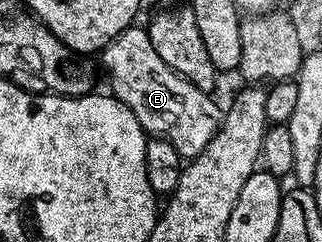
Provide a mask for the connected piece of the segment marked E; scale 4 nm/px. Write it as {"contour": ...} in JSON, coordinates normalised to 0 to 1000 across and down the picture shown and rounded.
{"contour":[[[413,99],[394,124],[379,124],[320,202],[317,240],[320,273],[332,285],[332,322],[345,335],[342,384],[366,421],[388,430],[401,446],[401,463],[413,463],[413,479],[425,479],[438,529],[460,558],[509,570],[512,583],[531,587],[537,612],[550,612],[556,649],[571,661],[615,645],[637,612],[637,595],[649,595],[649,579],[661,579],[683,512],[693,508],[696,459],[686,438],[680,455],[677,430],[655,409],[658,393],[646,376],[587,347],[587,331],[575,331],[550,298],[537,298],[537,281],[525,281],[525,264],[512,264],[512,248],[500,248],[500,231],[488,231],[488,211],[475,198],[475,165],[463,165],[453,120],[441,103]]]}

